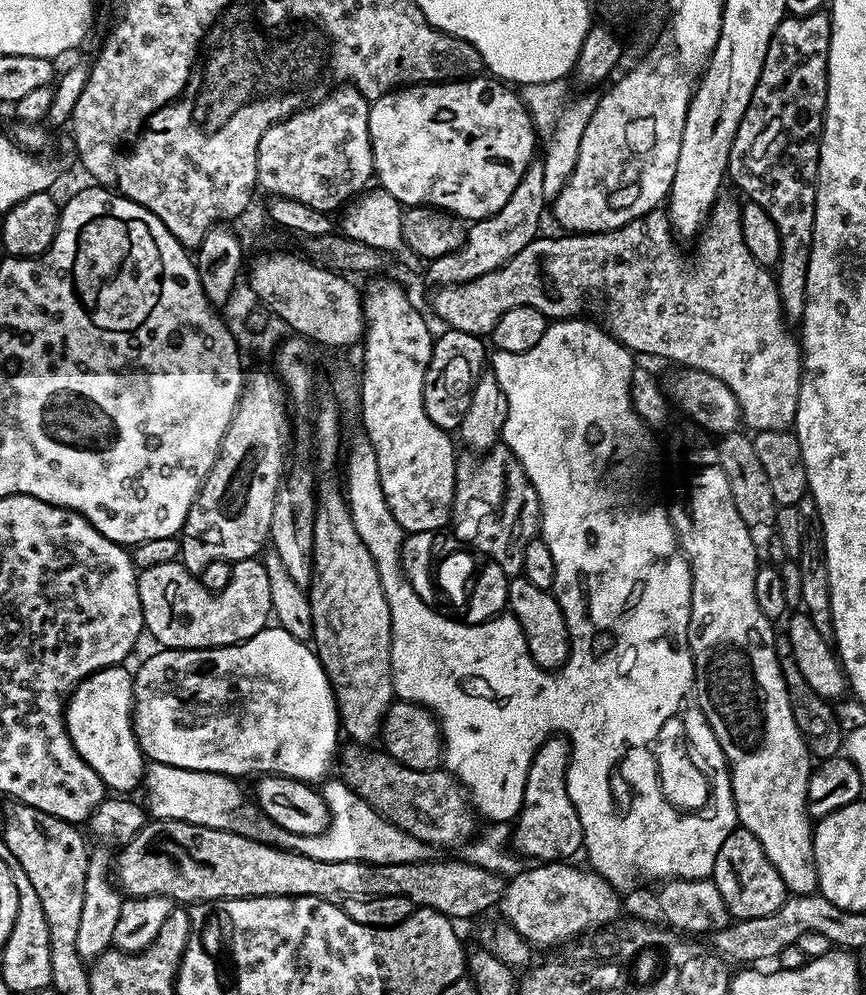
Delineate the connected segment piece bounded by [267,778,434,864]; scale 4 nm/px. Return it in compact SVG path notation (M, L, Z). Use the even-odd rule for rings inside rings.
M339 778L332 779L329 779L323 785L325 788L322 788L329 813L326 831L318 835L296 835L272 826L269 827L267 839L277 846L301 852L303 856L313 856L318 861L360 860L372 864L410 864L433 857L434 850L431 845L422 843L420 839L393 826L366 803L349 784L345 784Z

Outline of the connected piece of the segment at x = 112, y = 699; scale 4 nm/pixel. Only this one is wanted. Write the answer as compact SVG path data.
M117 666L114 668L103 668L94 674L90 674L81 684L73 690L64 706L64 725L68 731L68 737L78 750L78 754L89 764L102 778L105 789L114 791L116 794L128 794L131 788L139 789L144 779L146 757L140 751L140 743L132 729L132 681L134 679L127 667Z

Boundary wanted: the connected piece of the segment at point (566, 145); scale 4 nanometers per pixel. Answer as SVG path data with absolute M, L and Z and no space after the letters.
M551 80L546 83L528 83L521 85L518 95L520 100L526 105L528 113L531 114L533 127L537 135L546 144L542 146L544 173L544 189L546 201L550 202L561 192L562 186L569 180L570 174L574 170L577 161L576 144L582 136L582 131L586 128L586 122L593 116L597 108L599 95L592 94L593 91L572 98L566 91L562 90L563 85Z

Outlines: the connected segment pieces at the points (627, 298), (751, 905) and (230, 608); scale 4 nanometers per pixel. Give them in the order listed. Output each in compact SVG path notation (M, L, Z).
M727 194L721 195L717 199L716 203L712 205L712 211L708 213L708 219L704 221L703 227L698 232L700 241L696 244L696 253L693 254L692 260L684 260L683 254L680 253L680 248L676 245L678 240L674 235L672 221L669 219L667 211L664 210L647 212L645 216L631 220L629 224L615 228L613 232L560 234L564 236L556 236L553 240L543 240L543 238L531 240L526 246L526 250L518 250L518 254L514 254L514 258L510 258L510 262L506 262L498 270L490 270L490 274L482 274L482 278L474 278L461 284L445 284L437 287L433 291L436 293L432 296L432 312L444 323L444 326L484 338L492 333L498 318L502 318L502 314L514 310L514 306L530 306L552 320L566 320L581 315L580 307L583 306L584 299L589 296L592 300L601 300L604 303L603 327L611 332L616 341L623 344L629 352L633 354L641 352L644 356L661 356L664 360L673 360L674 363L680 364L676 366L699 368L701 372L714 374L714 378L718 378L722 382L726 382L726 386L730 386L730 394L734 394L734 398L740 407L743 427L753 433L762 430L789 430L795 425L796 411L798 410L802 344L797 333L795 336L788 329L789 321L784 315L784 307L780 301L780 287L776 285L775 275L758 262L754 262L754 254L750 254L750 250L746 250L746 238L742 238L742 222L740 221L741 207L741 201L731 200Z
M737 826L722 842L722 850L718 850L718 858L714 862L714 870L710 877L718 886L718 894L726 901L726 910L733 921L762 918L762 914L774 914L783 906L786 889L778 870L766 858L766 850L750 834L750 830Z
M259 559L238 560L232 565L232 573L230 574L230 582L221 592L208 592L206 586L202 586L202 582L193 573L188 572L183 563L173 562L171 564L163 564L162 566L150 566L143 569L138 576L138 594L142 602L142 614L144 615L144 627L147 635L153 636L157 640L157 645L164 648L225 648L231 644L240 644L244 640L254 638L254 634L258 634L263 628L269 627L270 617L272 616L272 599L270 598L270 578L266 578L266 570L263 563Z

